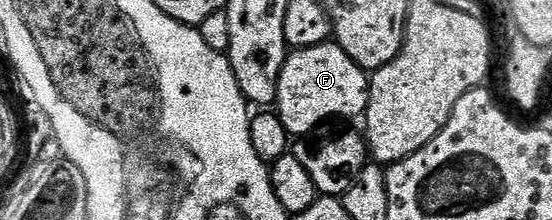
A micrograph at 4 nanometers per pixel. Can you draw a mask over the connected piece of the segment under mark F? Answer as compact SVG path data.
M333 41L320 46L287 53L278 77L276 113L292 136L306 134L329 118L361 119L368 108L370 79L363 70Z

